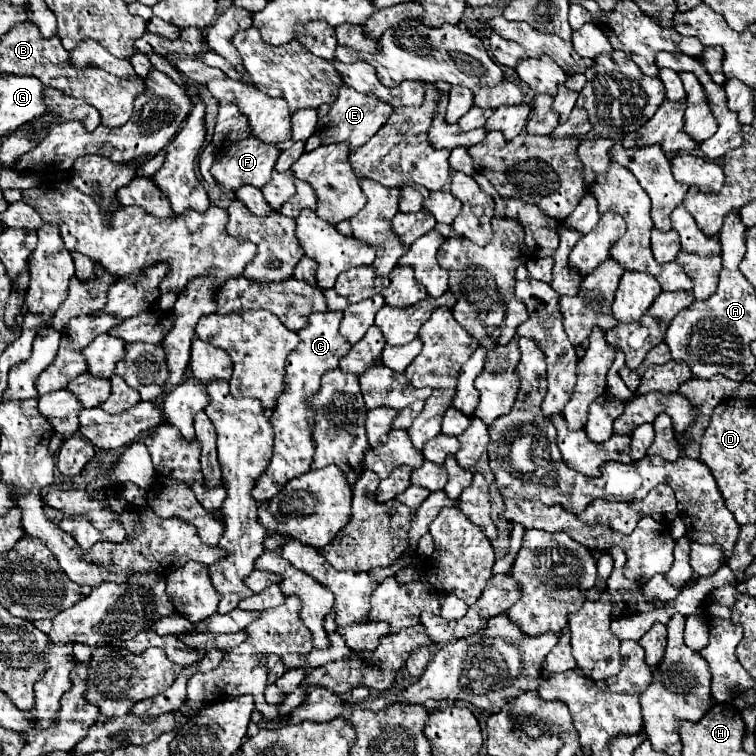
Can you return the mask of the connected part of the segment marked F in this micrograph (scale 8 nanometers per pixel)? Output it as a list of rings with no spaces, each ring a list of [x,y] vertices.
[[[248,136],[234,142],[228,150],[218,152],[210,172],[226,190],[236,190],[236,186],[244,184],[262,188],[270,182],[278,156],[280,150],[274,144]]]

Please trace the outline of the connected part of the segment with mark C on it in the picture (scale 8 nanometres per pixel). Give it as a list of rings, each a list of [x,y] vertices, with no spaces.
[[[314,312],[308,318],[308,324],[302,330],[298,330],[300,344],[286,360],[286,378],[284,378],[286,388],[280,394],[278,404],[270,416],[270,422],[274,422],[274,432],[276,432],[274,452],[266,474],[262,476],[262,480],[258,480],[258,486],[254,488],[254,498],[258,498],[258,502],[270,500],[278,490],[282,490],[282,486],[290,478],[308,472],[312,466],[312,458],[316,450],[312,438],[316,412],[308,404],[308,400],[318,392],[320,378],[326,372],[338,368],[338,360],[346,356],[348,350],[352,348],[352,344],[346,342],[346,338],[342,338],[338,332],[340,320],[342,320],[342,312]]]

